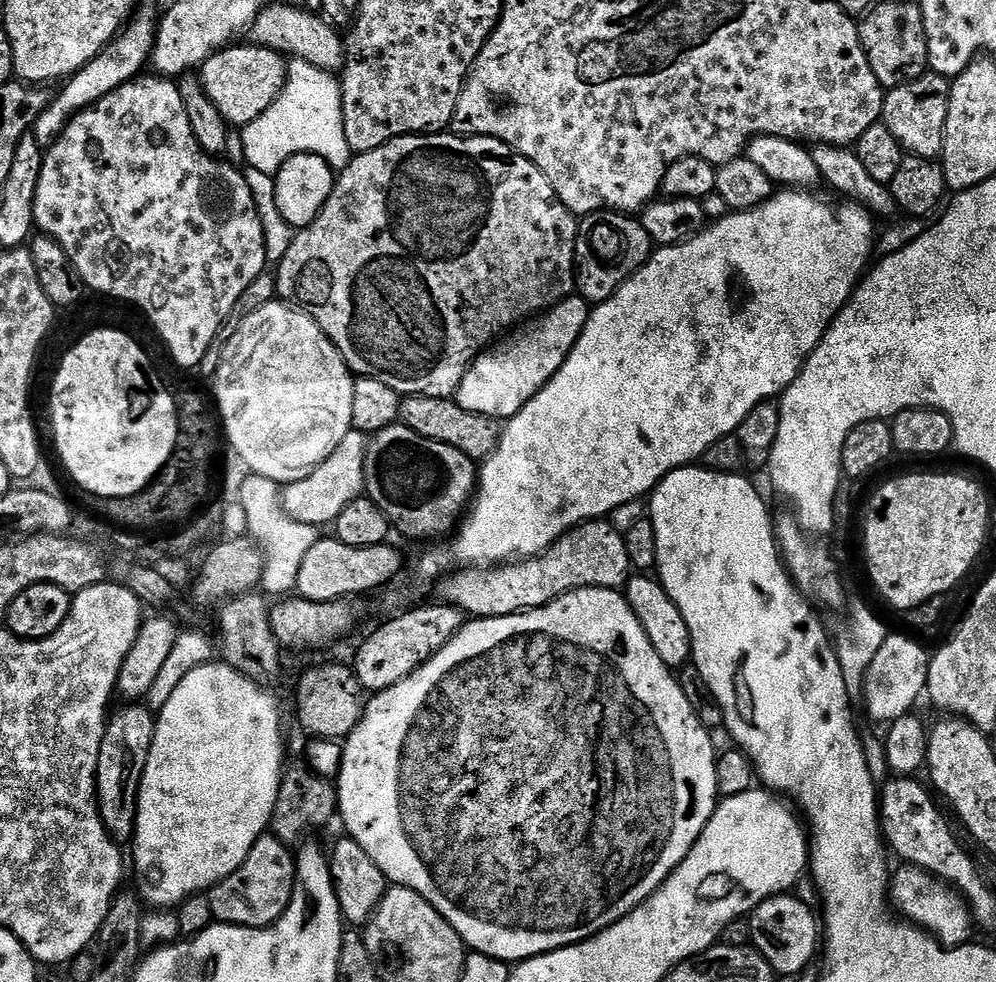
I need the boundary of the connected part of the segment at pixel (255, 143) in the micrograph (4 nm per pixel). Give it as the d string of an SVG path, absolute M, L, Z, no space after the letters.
M293 59L288 64L288 81L278 99L254 122L243 125L244 156L256 172L279 172L292 156L307 152L320 156L333 170L343 170L353 158L346 142L340 80L306 60Z

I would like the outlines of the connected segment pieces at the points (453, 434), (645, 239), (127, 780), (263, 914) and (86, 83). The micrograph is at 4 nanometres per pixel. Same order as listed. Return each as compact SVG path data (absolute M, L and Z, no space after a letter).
M429 396L403 397L400 402L399 423L414 430L422 438L442 442L446 446L454 446L454 450L462 450L462 454L469 456L473 462L483 462L496 449L502 431L497 417L474 414L452 398L443 400Z
M605 210L583 217L579 221L576 230L575 291L578 293L580 299L587 300L589 305L605 304L643 264L647 264L648 257L652 255L653 251L654 245L652 239L646 234L643 223L631 215Z
M124 707L128 708L107 721L96 771L96 804L100 808L100 817L104 829L120 846L127 845L136 831L136 795L156 729L156 716L147 707Z
M265 834L254 842L246 862L207 893L213 921L243 928L268 928L286 910L296 881L294 852L274 835Z
M141 5L131 22L121 31L120 35L98 53L83 68L76 72L61 88L62 92L45 108L42 115L36 119L32 127L32 135L42 146L47 146L60 135L61 130L73 116L96 104L106 94L120 88L132 79L135 79L149 63L153 46L156 44L156 30L158 27L158 11L152 6Z

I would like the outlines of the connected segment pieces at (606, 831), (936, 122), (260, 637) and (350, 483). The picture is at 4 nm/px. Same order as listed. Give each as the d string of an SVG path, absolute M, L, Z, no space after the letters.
M573 588L557 600L551 600L544 608L531 608L529 612L516 612L513 616L469 619L453 640L446 646L442 646L442 650L438 650L438 654L434 654L425 664L420 665L418 670L414 670L410 678L390 686L384 692L375 693L367 701L364 716L342 744L340 771L334 780L338 816L339 819L344 819L344 828L348 831L345 833L354 842L358 842L358 846L362 846L366 854L370 854L370 858L382 870L384 877L393 885L409 888L422 898L426 898L426 902L430 902L430 906L438 910L440 917L460 935L460 939L472 952L481 952L505 962L531 960L532 957L541 956L544 952L553 952L571 944L579 944L582 940L589 940L597 932L602 932L611 924L615 924L627 912L634 911L642 901L647 900L664 883L664 879L684 861L686 854L692 849L704 827L708 825L708 819L716 812L718 748L712 745L712 736L713 733L696 717L696 711L690 706L673 669L668 668L666 662L658 658L658 650L650 646L650 638L646 630L642 630L642 622L638 622L634 610L628 605L627 595L621 594L614 588Z
M925 74L909 84L891 89L885 95L882 122L890 134L894 134L905 153L920 156L924 160L936 160L943 153L949 87L949 77Z
M247 594L234 596L227 601L220 609L220 644L218 640L218 652L222 655L223 663L228 667L238 670L244 676L251 676L253 680L263 681L263 676L272 676L280 668L280 651L282 645L277 640L274 630L272 629L272 617L270 615L270 604L263 595Z
M351 431L338 442L338 450L326 458L306 478L282 488L284 510L294 522L313 524L315 526L335 525L338 514L350 506L365 491L364 486L364 449L366 436L363 432Z

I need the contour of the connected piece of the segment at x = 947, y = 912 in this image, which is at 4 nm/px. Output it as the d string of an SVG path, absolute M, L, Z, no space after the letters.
M905 863L899 867L890 876L890 900L895 911L903 919L935 936L946 948L960 948L969 943L973 939L974 917L967 900L955 888L937 880L921 868Z

